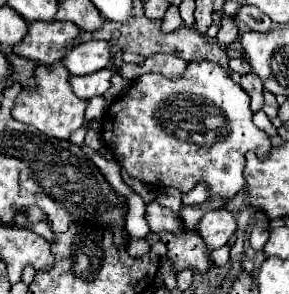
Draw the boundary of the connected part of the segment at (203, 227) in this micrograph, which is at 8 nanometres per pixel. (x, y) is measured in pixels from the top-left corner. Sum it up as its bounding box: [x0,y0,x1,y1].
[197,208,237,250]

